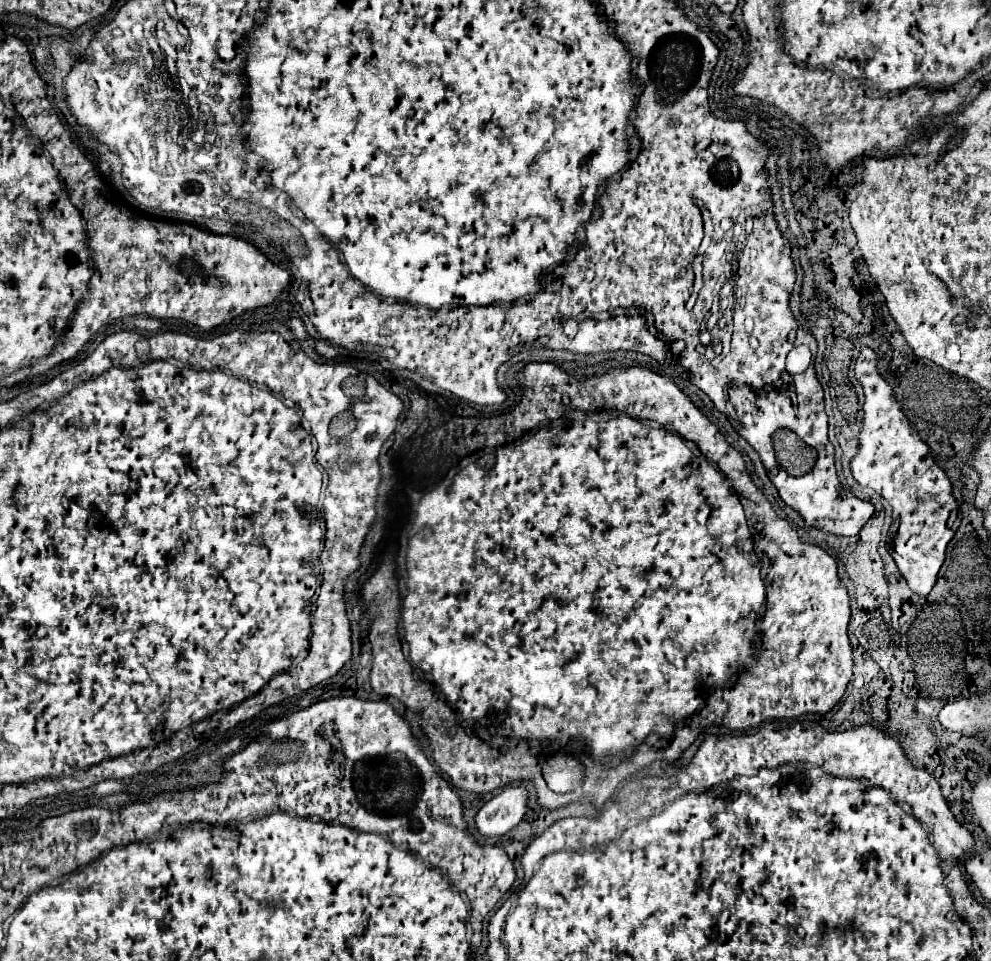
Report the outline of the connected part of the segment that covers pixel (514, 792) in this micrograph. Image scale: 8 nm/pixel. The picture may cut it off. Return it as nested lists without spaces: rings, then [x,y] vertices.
[[[505,788],[493,800],[489,800],[477,812],[477,830],[483,836],[501,836],[515,828],[527,812],[527,790],[525,788]]]

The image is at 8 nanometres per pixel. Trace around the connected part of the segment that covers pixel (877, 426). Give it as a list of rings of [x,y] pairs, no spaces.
[[[861,350],[855,362],[855,374],[865,390],[865,404],[859,450],[851,460],[851,474],[861,486],[869,486],[889,500],[893,508],[893,526],[899,526],[891,540],[891,556],[909,588],[919,596],[927,596],[935,586],[937,574],[945,562],[947,544],[961,522],[951,480],[947,472],[933,462],[929,446],[925,446],[917,430],[913,430],[893,390],[877,372],[875,350]]]

